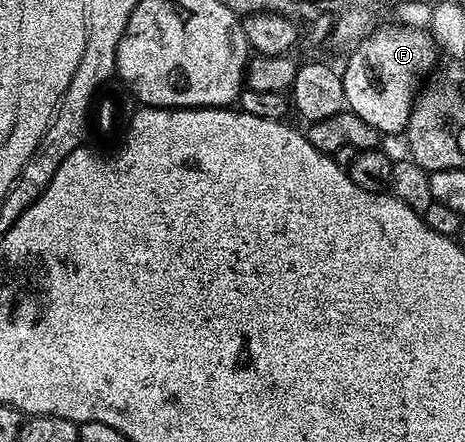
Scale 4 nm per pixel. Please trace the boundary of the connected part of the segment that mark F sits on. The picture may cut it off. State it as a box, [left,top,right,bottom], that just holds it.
[340,26,440,135]

